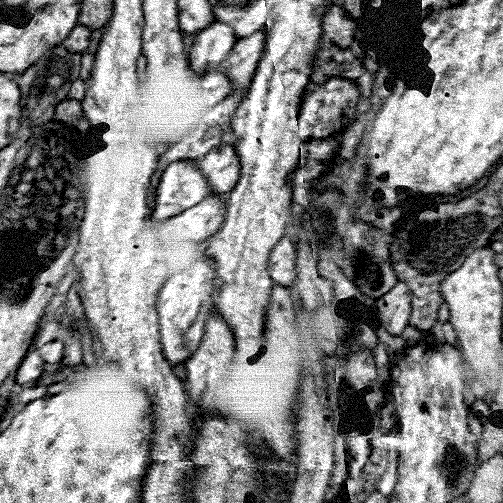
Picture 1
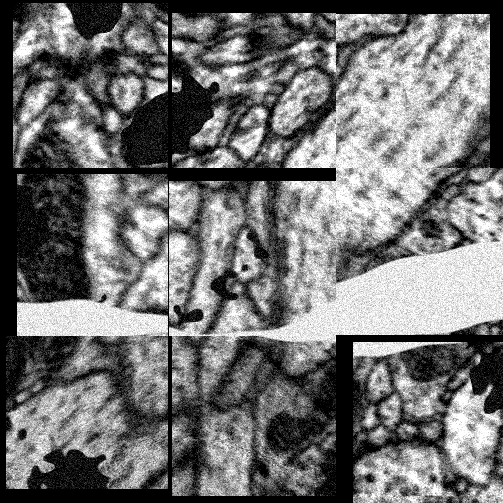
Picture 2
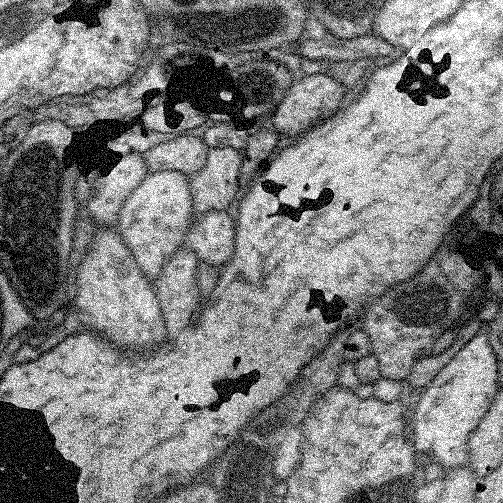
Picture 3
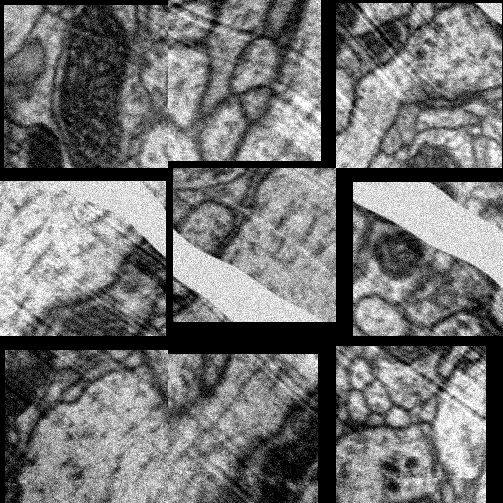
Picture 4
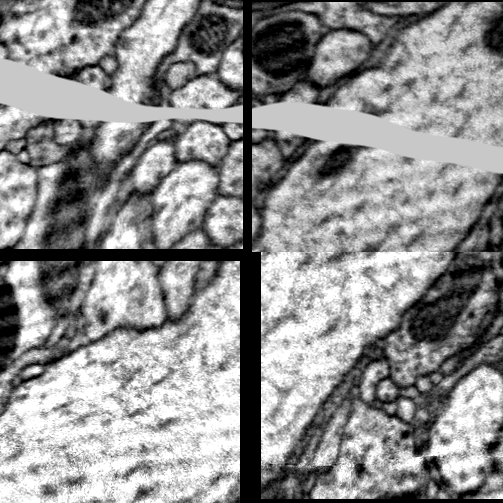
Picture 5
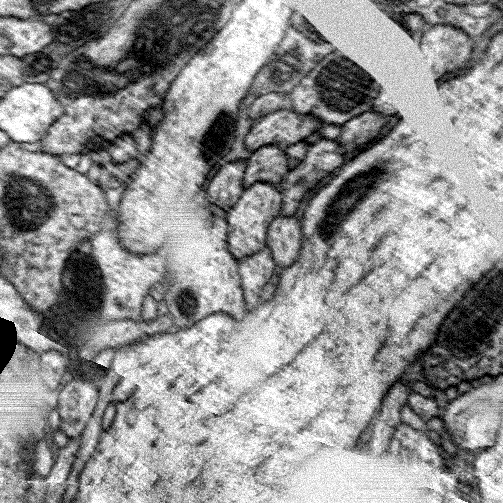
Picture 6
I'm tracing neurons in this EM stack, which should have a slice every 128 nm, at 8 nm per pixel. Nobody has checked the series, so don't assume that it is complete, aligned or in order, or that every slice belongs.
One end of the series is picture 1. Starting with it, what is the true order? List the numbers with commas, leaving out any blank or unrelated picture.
1, 2, 4, 3, 5, 6

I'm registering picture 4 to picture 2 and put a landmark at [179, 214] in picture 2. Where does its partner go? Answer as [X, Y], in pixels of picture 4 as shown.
[182, 42]

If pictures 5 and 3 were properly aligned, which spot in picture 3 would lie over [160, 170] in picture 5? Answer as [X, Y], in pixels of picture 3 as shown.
[139, 170]

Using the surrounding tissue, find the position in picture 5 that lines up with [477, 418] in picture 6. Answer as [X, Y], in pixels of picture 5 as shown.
[441, 399]

